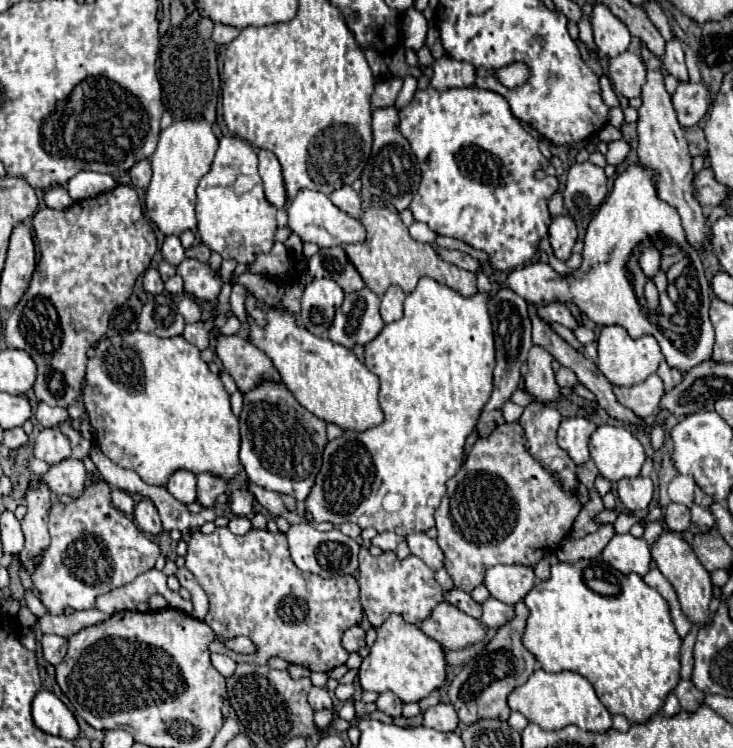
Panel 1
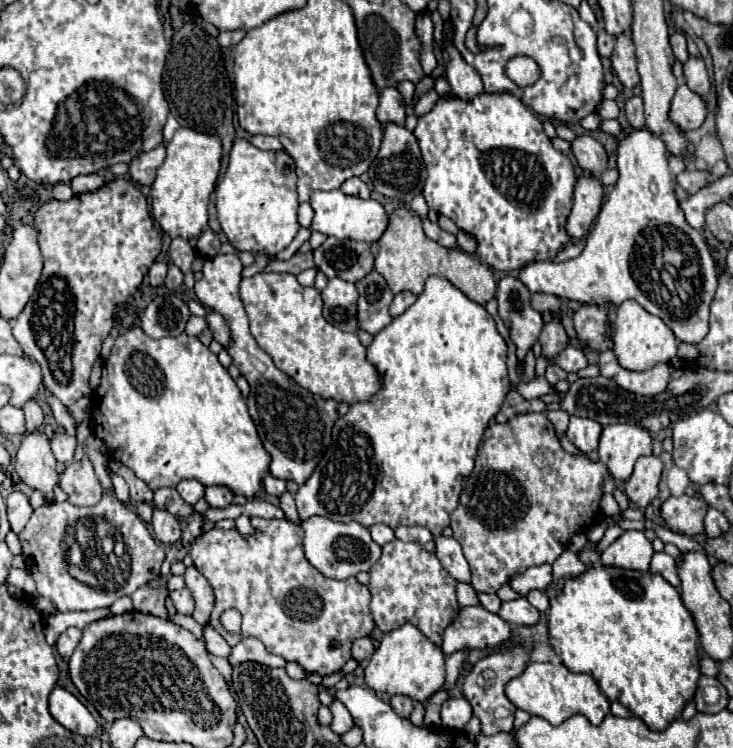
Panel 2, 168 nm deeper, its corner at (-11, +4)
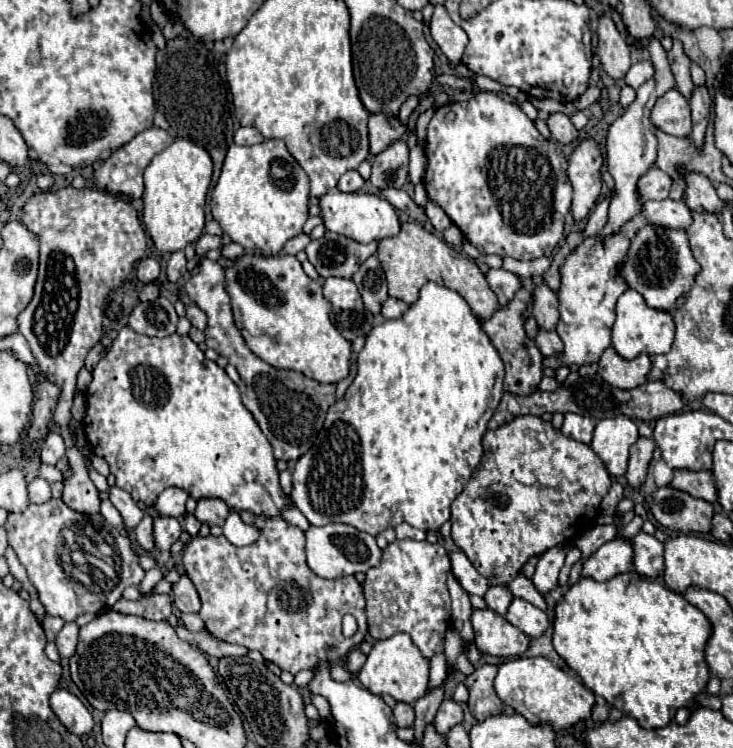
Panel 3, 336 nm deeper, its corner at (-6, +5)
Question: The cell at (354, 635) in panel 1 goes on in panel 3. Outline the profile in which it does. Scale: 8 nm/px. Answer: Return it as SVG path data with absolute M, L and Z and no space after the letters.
M355 647L355 649L347 655L347 669L349 669L349 673L357 673L357 671L363 667L365 659L367 659L367 657L361 653L361 649Z

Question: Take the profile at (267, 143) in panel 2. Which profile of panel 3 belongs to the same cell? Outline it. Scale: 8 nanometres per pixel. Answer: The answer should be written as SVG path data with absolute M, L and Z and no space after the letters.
M239 127L235 131L235 145L255 145L263 143L265 137L255 127Z

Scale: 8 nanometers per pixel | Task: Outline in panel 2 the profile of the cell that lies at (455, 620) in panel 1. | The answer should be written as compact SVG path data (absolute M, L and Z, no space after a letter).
M482 606L460 608L456 620L446 628L442 652L450 656L460 648L494 648L510 640L510 624L498 614L484 610Z

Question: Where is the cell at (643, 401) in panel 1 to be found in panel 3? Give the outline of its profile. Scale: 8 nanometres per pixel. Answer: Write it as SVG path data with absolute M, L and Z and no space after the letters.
M607 347L605 353L603 353L601 359L599 359L599 375L601 375L609 385L613 385L613 387L617 387L617 389L635 389L635 387L639 387L639 385L643 385L643 383L649 381L649 379L647 379L649 373L651 373L651 359L649 359L649 355L639 355L639 357L633 359L633 361L625 361L613 347Z

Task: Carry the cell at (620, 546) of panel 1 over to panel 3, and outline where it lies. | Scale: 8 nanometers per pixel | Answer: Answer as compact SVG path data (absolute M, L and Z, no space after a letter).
M615 537L601 545L583 565L583 577L595 581L607 581L627 571L631 571L631 541L625 537Z

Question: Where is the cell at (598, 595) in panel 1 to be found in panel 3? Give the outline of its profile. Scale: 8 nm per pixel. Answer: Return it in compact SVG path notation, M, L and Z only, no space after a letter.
M637 571L615 575L603 583L591 577L581 577L567 589L563 601L557 603L553 621L553 647L581 677L583 685L647 729L671 723L677 709L687 707L695 695L705 689L709 669L703 649L709 635L711 623L697 607L693 607L683 595L677 595L655 579L645 579Z

